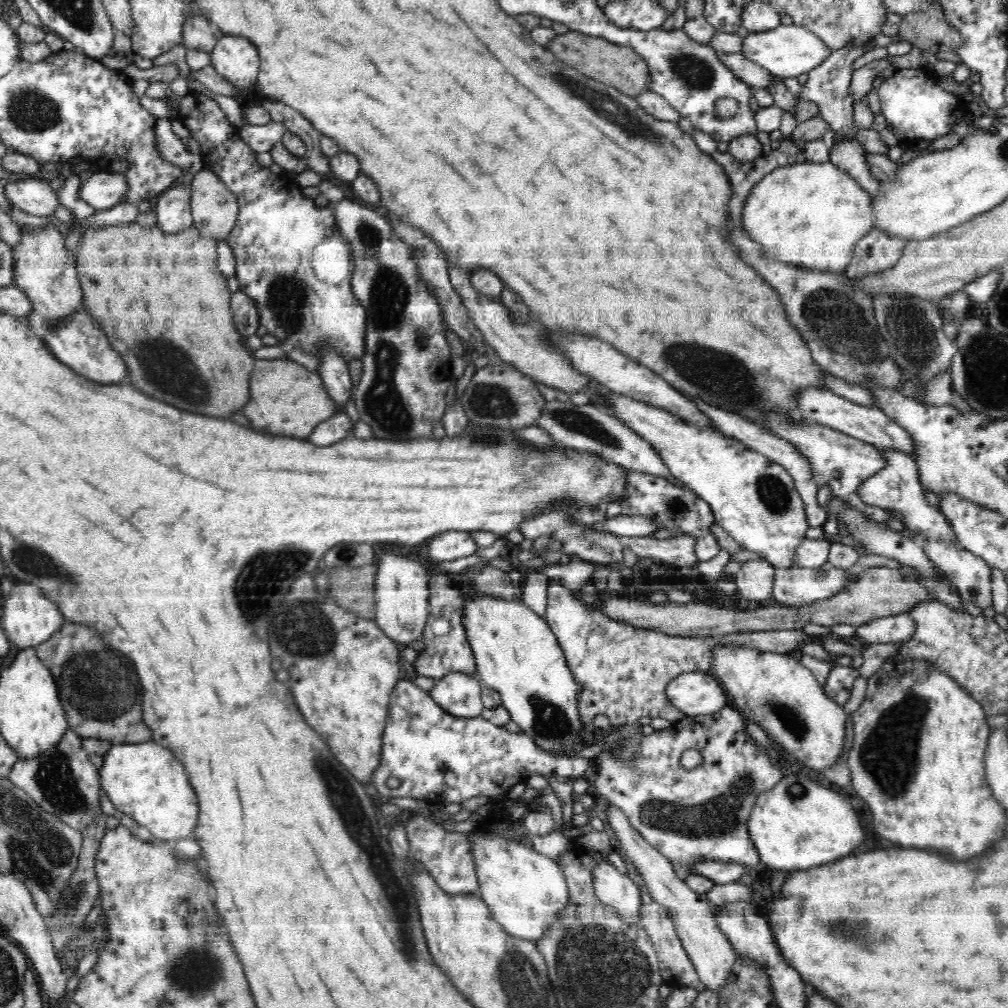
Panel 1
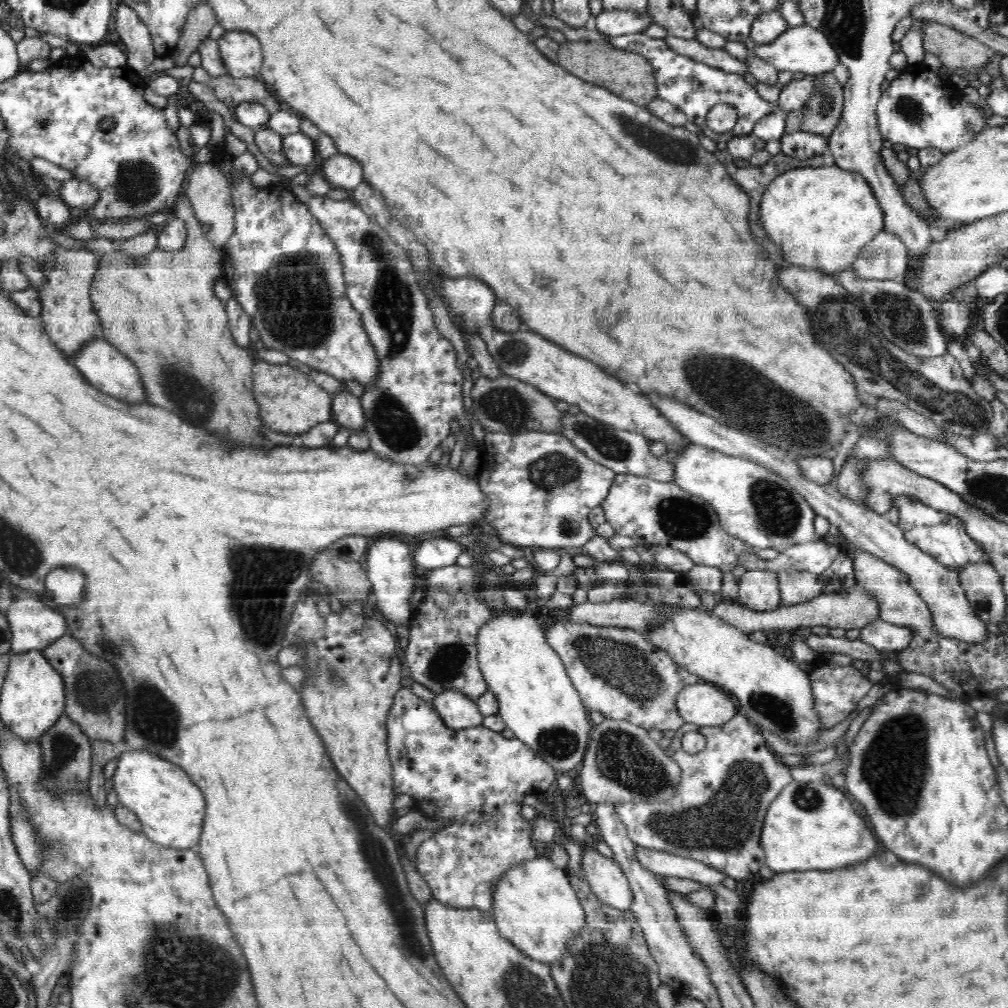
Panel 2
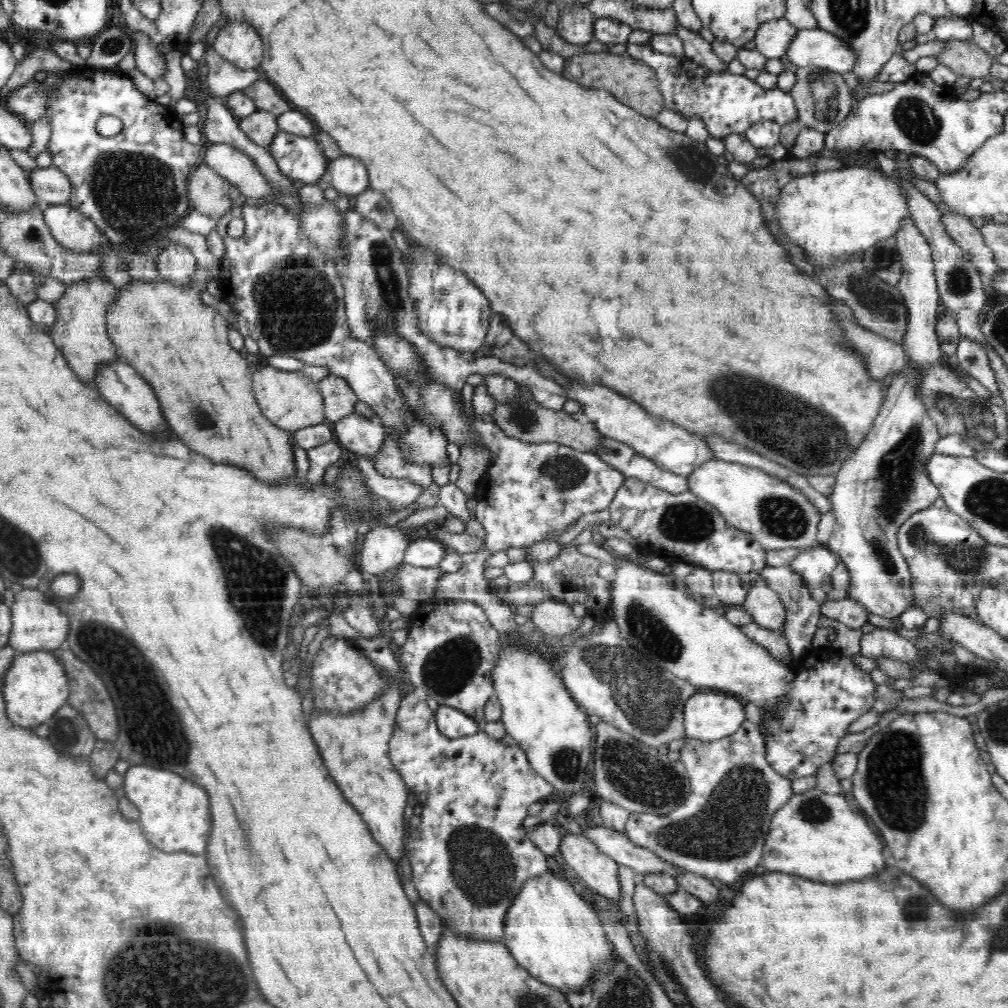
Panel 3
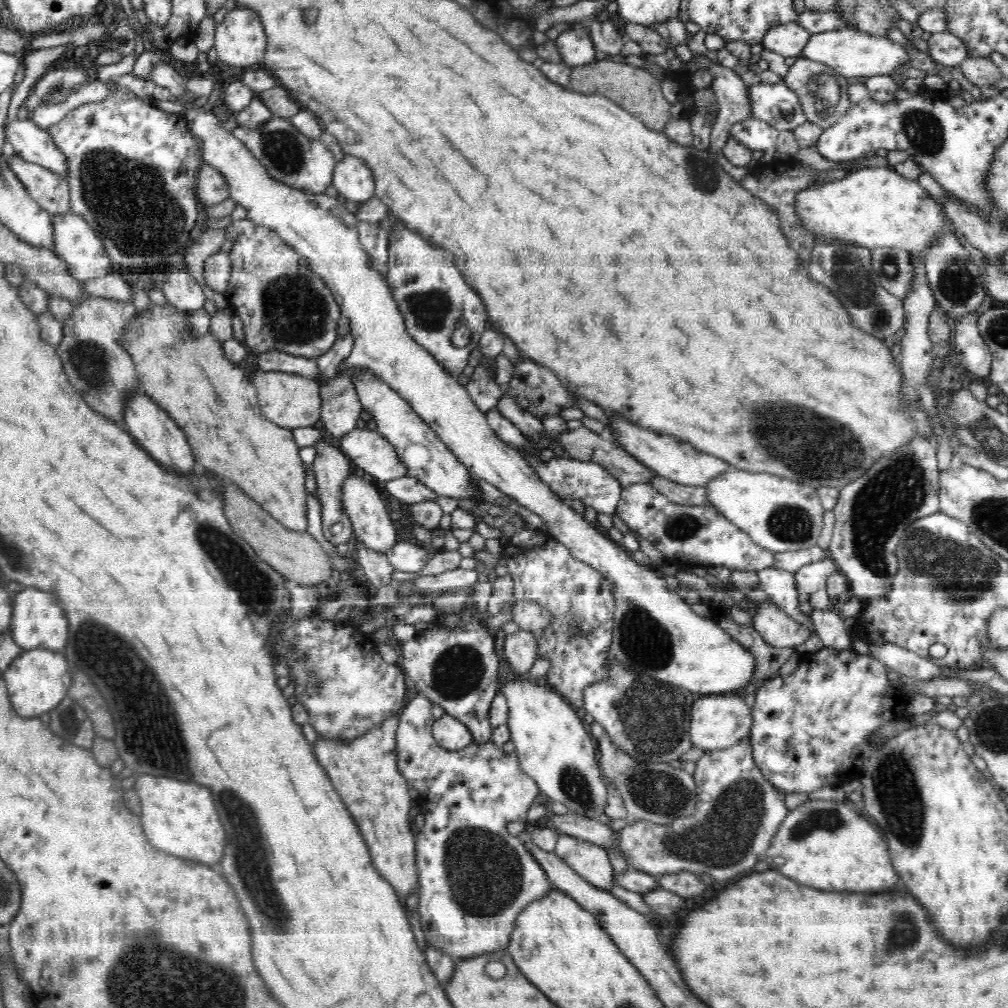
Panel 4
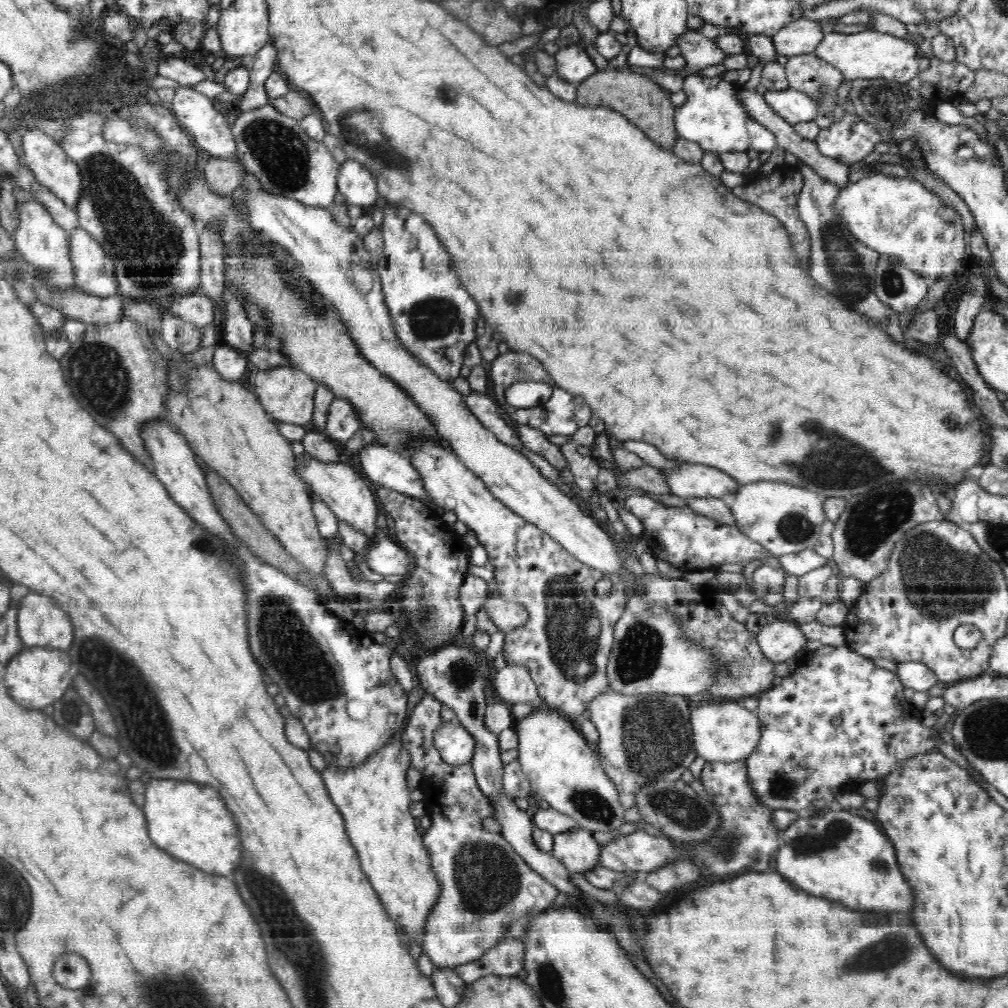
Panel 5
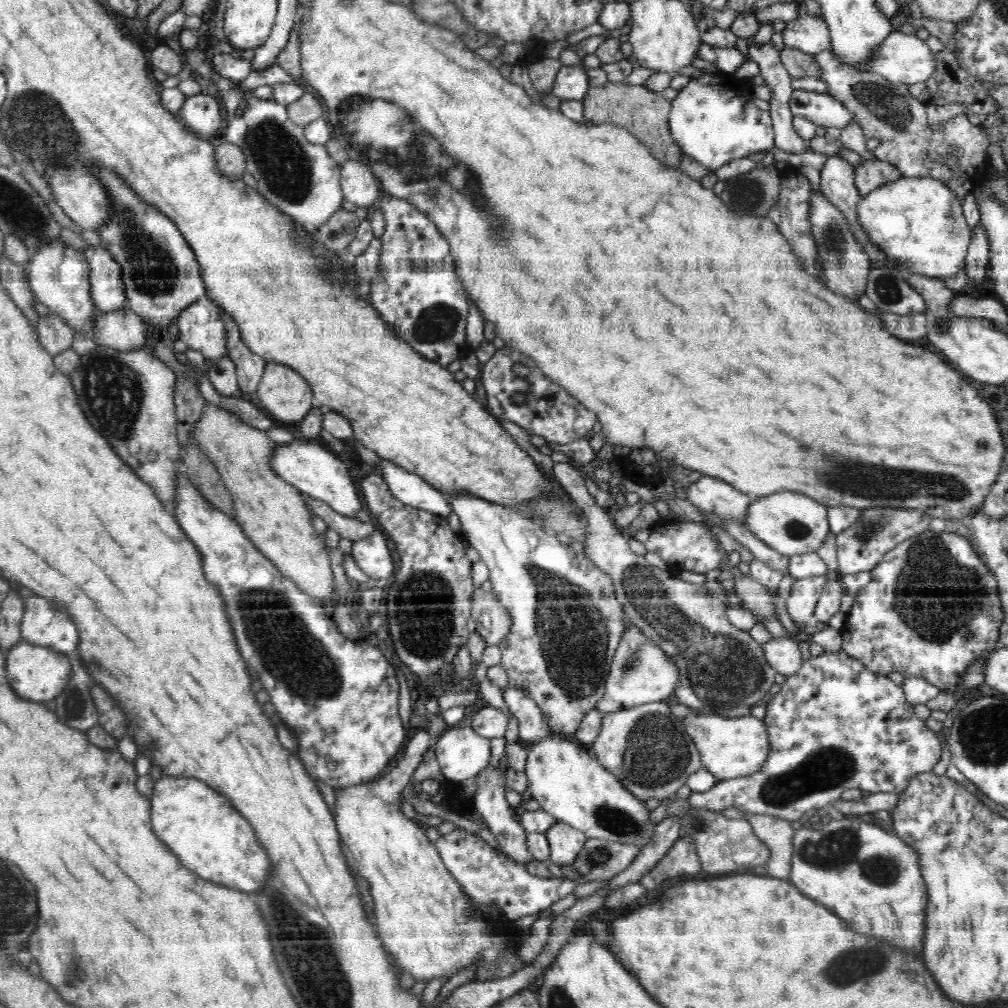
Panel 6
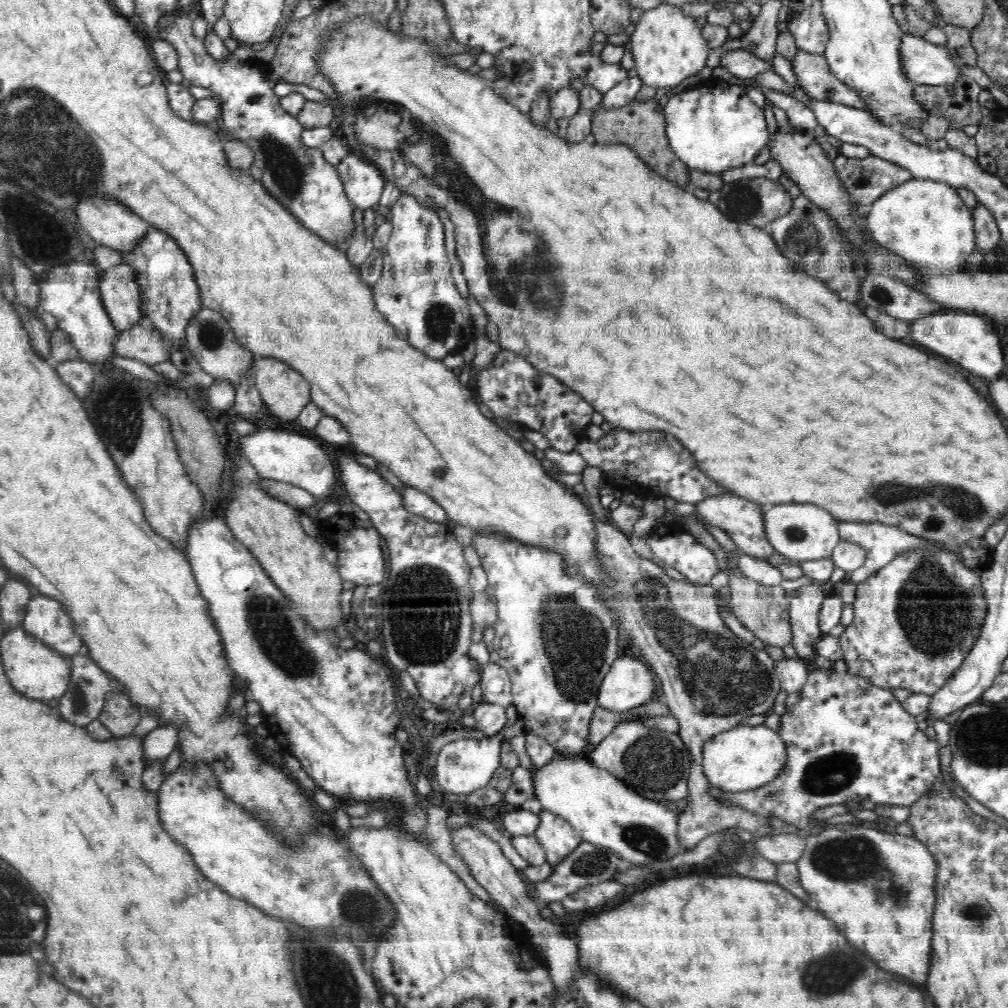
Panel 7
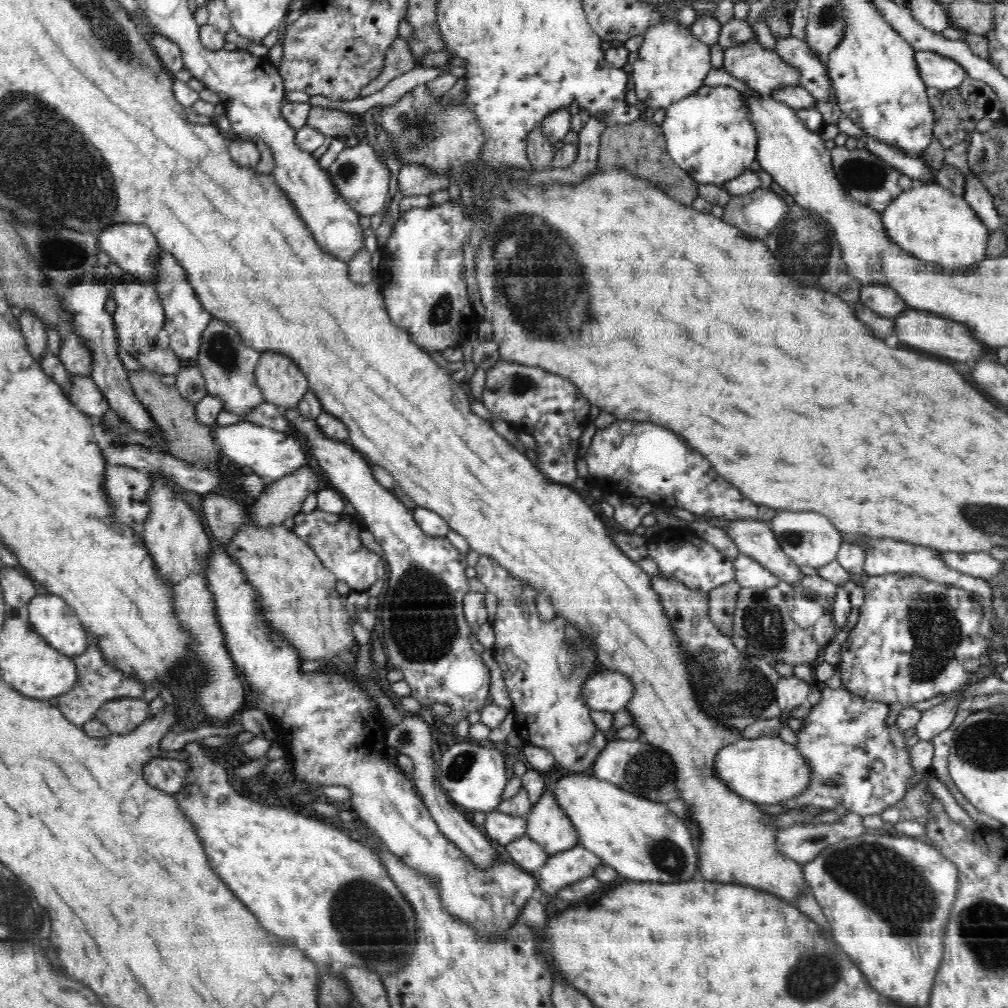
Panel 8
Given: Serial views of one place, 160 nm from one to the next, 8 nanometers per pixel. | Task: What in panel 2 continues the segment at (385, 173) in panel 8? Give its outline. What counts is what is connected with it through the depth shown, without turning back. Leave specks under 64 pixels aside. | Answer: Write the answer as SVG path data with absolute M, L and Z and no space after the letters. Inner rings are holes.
M337 153L324 162L323 176L334 189L353 190L364 181L360 163L350 155Z

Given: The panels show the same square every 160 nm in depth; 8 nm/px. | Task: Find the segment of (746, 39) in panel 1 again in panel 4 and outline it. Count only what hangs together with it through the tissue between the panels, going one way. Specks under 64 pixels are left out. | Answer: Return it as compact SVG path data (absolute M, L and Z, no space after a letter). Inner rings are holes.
M850 28L811 34L804 50L801 51L801 56L810 61L823 62L847 79L857 76L892 75L896 68L908 66L911 62L904 46L886 37L872 37Z

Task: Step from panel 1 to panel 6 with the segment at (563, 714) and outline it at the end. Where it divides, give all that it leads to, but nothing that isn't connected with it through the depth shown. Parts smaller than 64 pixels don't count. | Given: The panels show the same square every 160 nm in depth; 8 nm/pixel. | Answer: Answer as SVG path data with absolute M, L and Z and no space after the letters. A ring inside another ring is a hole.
M548 734L536 742L525 759L525 773L533 799L540 804L540 808L552 814L559 822L582 830L588 839L636 843L642 848L650 844L657 824L650 823L650 810L646 808L645 801L629 793L597 758L574 744L570 735L562 738Z

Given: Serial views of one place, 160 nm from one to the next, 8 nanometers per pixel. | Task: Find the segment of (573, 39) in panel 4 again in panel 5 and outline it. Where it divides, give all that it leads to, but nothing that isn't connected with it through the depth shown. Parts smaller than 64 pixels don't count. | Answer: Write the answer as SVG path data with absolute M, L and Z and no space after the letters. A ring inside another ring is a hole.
M580 42L570 47L562 47L555 54L557 73L562 80L580 84L582 80L597 72L596 65Z

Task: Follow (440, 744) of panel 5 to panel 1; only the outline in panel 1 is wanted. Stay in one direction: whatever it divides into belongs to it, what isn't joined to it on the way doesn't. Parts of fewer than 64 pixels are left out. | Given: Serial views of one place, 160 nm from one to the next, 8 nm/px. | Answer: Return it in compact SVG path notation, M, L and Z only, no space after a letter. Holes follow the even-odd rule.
M452 671L436 681L429 694L444 711L456 718L473 718L485 710L481 699L482 681L478 676Z

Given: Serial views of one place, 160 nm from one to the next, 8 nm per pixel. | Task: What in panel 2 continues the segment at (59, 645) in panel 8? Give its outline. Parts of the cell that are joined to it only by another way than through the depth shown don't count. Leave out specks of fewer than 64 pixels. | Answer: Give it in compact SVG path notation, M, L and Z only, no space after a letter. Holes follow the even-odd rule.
M21 590L13 603L7 608L6 618L12 633L12 653L24 653L30 650L42 651L52 643L68 633L65 616L57 608L48 607L37 592Z

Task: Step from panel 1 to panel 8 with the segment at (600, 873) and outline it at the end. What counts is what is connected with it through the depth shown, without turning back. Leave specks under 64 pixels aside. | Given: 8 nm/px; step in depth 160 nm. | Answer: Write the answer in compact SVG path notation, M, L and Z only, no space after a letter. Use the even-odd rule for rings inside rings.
M546 789L545 794L542 794L539 801L531 806L528 812L529 815L527 816L525 834L540 844L544 852L548 853L550 856L554 856L556 853L562 853L578 845L579 838L568 815L564 813L560 805L556 804L556 800L553 800L553 796L549 796L549 794L549 791Z

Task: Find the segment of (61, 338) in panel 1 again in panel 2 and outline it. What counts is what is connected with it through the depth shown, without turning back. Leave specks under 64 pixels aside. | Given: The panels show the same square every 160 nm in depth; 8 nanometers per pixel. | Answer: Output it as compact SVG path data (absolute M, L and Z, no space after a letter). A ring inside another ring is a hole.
M102 336L86 341L69 360L92 386L104 390L104 394L116 394L116 398L132 398L132 402L146 402L144 386L140 386L140 374L136 374L136 366L132 366L128 357Z

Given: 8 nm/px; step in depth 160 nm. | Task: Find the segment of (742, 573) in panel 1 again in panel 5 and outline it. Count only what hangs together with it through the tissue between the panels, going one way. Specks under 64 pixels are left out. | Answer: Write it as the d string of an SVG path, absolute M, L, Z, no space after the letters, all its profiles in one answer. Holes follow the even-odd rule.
M776 620L774 624L765 624L757 632L762 655L772 663L783 663L796 658L796 652L806 644L807 635L797 623Z

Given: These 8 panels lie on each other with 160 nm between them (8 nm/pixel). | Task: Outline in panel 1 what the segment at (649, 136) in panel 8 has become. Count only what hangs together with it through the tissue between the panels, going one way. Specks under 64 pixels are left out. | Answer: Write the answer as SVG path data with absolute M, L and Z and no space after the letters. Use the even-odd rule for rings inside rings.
M568 30L552 39L547 48L556 58L564 61L577 72L613 86L630 97L636 97L640 92L646 90L649 76L648 65L632 47L617 45L602 37L593 37L580 31Z

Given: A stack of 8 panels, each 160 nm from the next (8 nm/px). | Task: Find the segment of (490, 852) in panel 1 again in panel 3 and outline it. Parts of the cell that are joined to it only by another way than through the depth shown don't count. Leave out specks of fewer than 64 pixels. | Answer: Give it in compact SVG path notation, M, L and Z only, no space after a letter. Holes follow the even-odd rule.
M550 870L529 877L521 884L505 912L504 923L502 941L514 955L516 962L540 982L550 983L564 995L568 991L580 990L594 971L608 970L612 966L611 951L614 950L614 945L606 936L598 913L580 893L574 891L570 882L556 877Z

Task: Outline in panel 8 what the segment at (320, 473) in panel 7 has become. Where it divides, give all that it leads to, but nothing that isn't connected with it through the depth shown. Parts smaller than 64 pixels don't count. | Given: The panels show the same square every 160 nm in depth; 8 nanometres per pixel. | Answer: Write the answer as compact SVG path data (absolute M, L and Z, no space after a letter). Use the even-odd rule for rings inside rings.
M239 421L229 426L215 425L212 427L212 439L217 444L221 455L229 458L240 467L252 466L252 470L268 481L278 481L279 478L292 476L300 472L306 464L306 452L302 444L284 432L278 432L265 426L258 426L248 421Z

